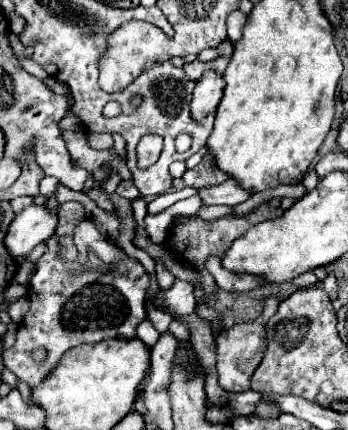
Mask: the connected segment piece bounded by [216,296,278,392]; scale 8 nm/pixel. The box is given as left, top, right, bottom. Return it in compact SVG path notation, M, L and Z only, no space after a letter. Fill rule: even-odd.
M269 297L265 301L264 310L259 318L250 320L250 322L242 322L236 324L228 330L222 330L216 344L218 344L218 382L224 390L228 392L246 392L250 390L250 378L252 372L258 368L260 358L264 358L266 352L266 322L270 320L270 316L276 313L278 308L278 300L276 297Z

